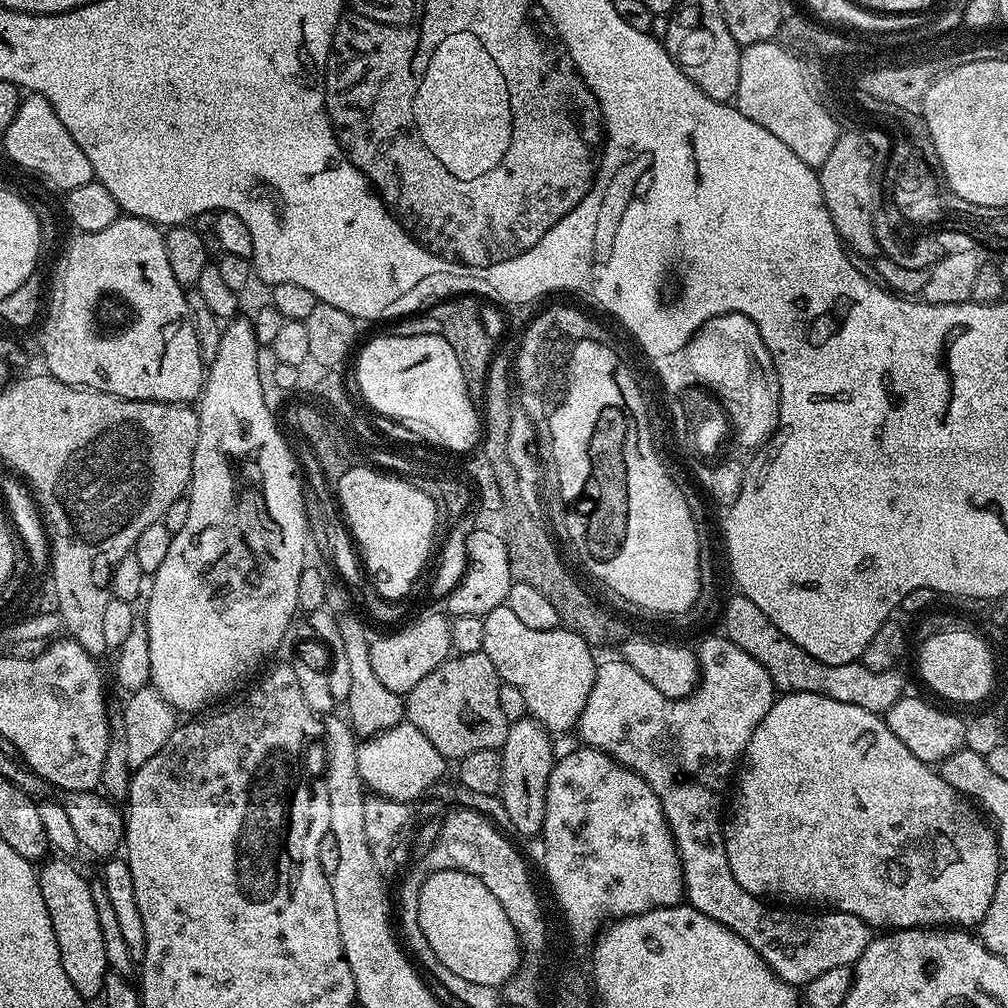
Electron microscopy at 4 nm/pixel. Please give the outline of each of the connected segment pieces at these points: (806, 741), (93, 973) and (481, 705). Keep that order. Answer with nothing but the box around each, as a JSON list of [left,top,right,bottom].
[[724,692,1002,930],[38,858,110,1002],[406,652,510,762]]

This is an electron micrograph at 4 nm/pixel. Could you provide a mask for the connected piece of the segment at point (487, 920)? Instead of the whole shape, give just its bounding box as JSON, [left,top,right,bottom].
[420,870,522,986]

